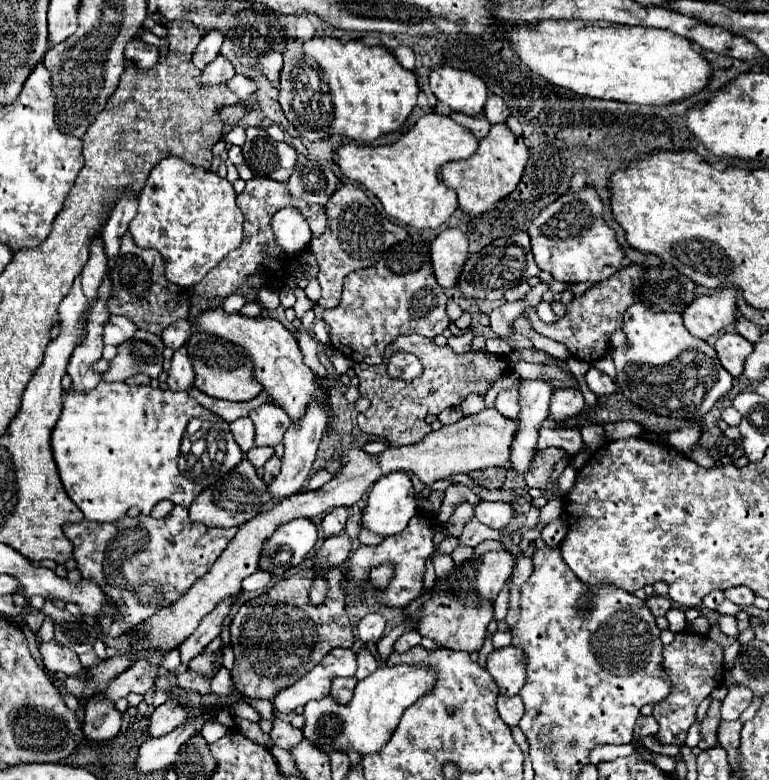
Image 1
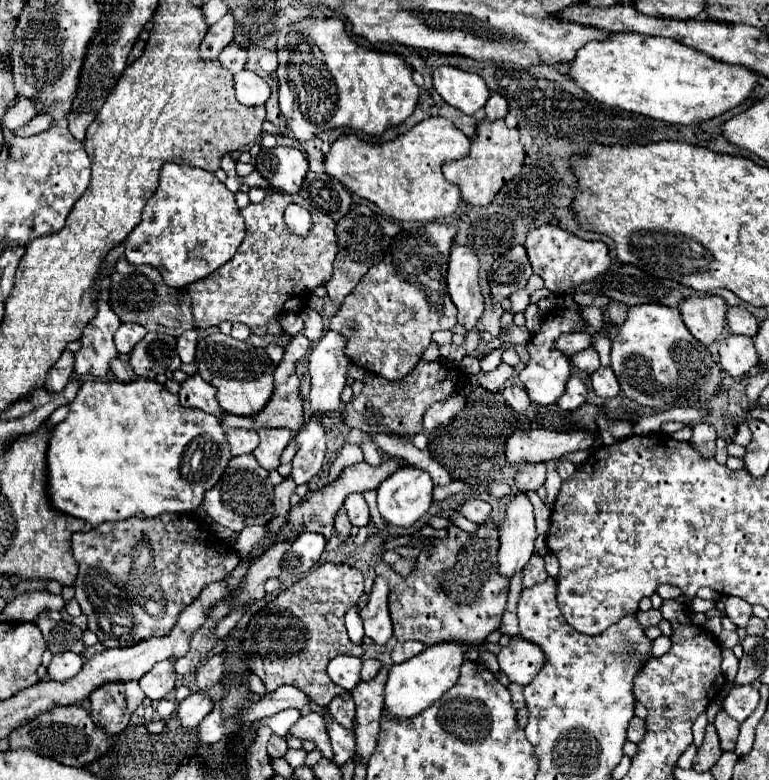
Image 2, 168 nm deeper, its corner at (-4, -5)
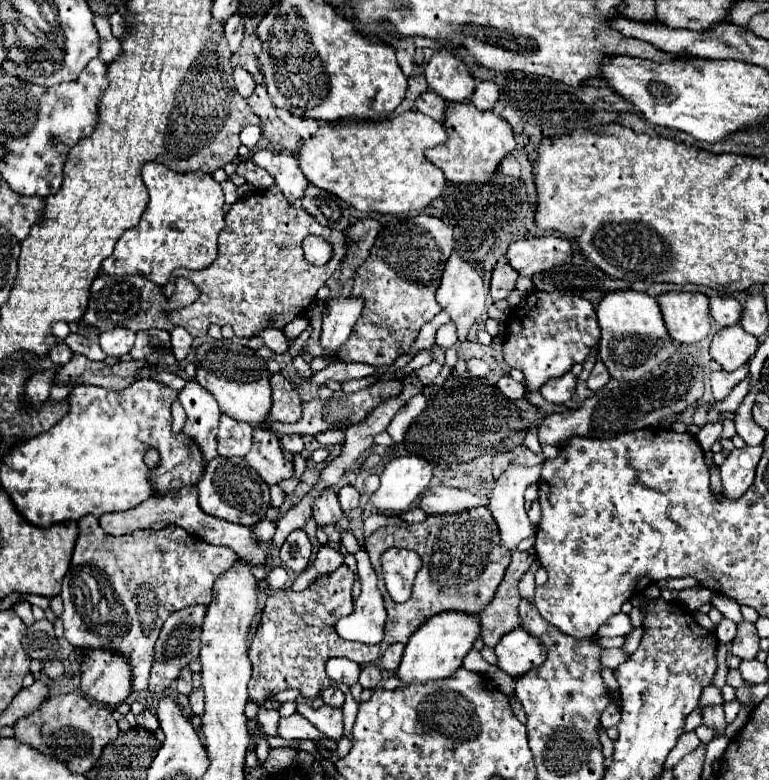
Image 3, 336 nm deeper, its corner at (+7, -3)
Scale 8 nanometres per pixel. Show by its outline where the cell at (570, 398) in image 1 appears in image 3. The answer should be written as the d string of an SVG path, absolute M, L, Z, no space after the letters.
M566 372L564 376L554 378L552 382L544 384L540 394L544 396L548 404L564 404L572 398L574 390L576 390L576 376L572 372Z

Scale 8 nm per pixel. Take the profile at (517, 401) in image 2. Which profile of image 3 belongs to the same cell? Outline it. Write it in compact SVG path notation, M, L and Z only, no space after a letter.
M508 374L498 380L498 390L500 390L506 398L510 398L510 400L520 400L520 398L526 394L524 384L512 380Z

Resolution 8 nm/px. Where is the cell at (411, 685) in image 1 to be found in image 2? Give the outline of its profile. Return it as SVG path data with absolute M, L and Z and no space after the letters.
M435 644L435 648L425 648L419 656L395 664L387 676L385 684L385 710L397 718L411 718L431 706L439 696L455 686L459 678L459 668L465 662L467 644Z

